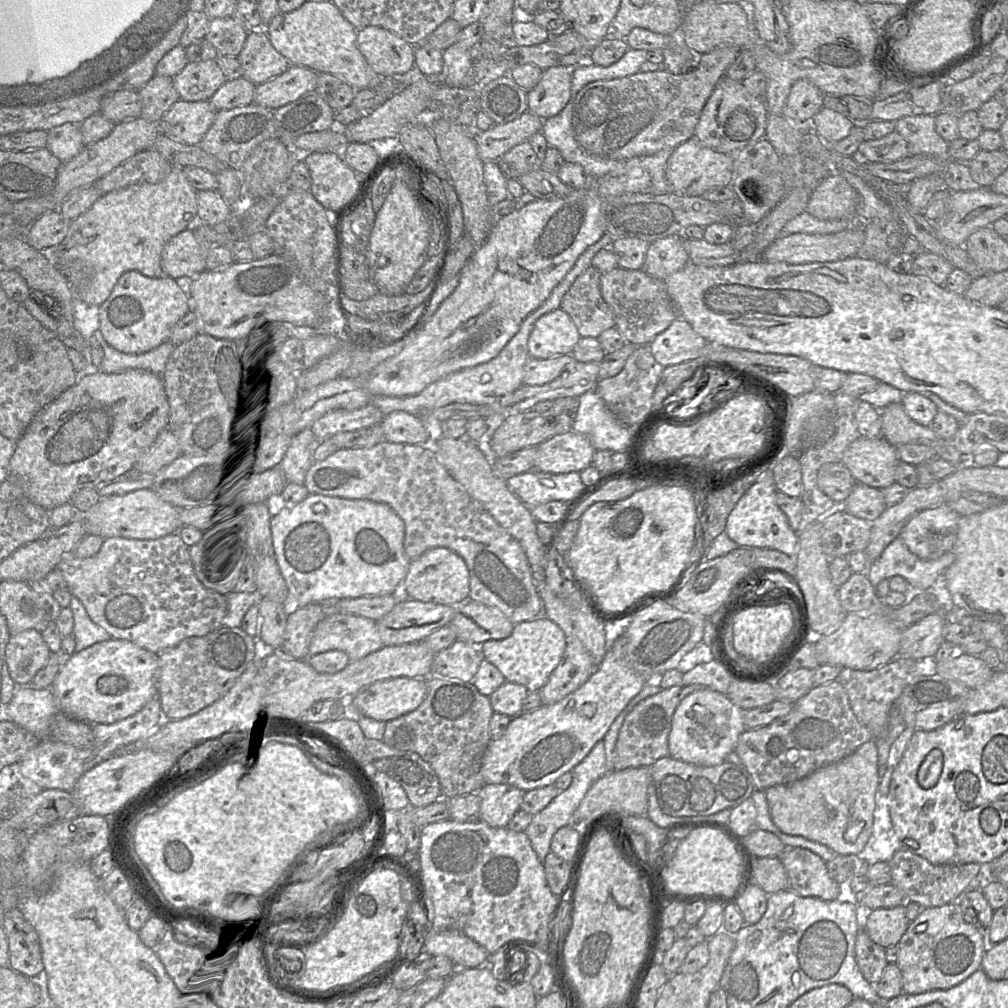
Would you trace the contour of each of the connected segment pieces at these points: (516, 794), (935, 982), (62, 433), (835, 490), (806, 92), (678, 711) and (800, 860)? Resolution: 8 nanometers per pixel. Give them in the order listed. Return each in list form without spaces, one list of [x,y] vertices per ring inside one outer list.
[[[485,784],[477,792],[481,798],[480,820],[492,827],[507,827],[520,810],[524,793],[509,784]]]
[[[957,902],[940,907],[922,908],[918,917],[910,922],[899,943],[896,965],[902,975],[902,990],[905,994],[921,994],[932,990],[949,989],[967,979],[981,968],[983,955],[989,944],[984,934],[974,925],[964,920]]]
[[[128,369],[119,373],[106,374],[97,372],[87,375],[76,384],[62,392],[49,404],[44,406],[33,418],[23,435],[16,443],[16,449],[9,461],[9,475],[22,488],[24,495],[33,503],[45,508],[53,510],[57,506],[71,501],[76,491],[85,487],[99,488],[102,483],[112,482],[118,476],[132,470],[139,458],[154,443],[159,433],[168,426],[170,418],[169,399],[166,393],[164,381],[161,376],[152,372],[141,369]]]
[[[830,462],[820,468],[817,484],[834,502],[843,503],[851,493],[856,480],[842,462]]]
[[[806,79],[797,80],[790,89],[783,116],[789,121],[812,121],[813,116],[823,107],[824,93]]]
[[[709,689],[695,691],[683,698],[675,709],[668,736],[669,756],[697,766],[713,767],[721,765],[725,758],[735,751],[738,739],[745,730],[743,710],[734,705],[725,694]]]
[[[785,846],[778,858],[783,864],[789,890],[802,897],[833,901],[841,893],[841,886],[828,874],[826,862],[809,850]]]

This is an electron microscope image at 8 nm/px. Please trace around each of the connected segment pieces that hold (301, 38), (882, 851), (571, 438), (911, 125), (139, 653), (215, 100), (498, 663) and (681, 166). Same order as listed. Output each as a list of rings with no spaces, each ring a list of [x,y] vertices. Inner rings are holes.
[[[305,1],[298,9],[279,13],[263,27],[273,47],[288,59],[291,65],[309,68],[317,73],[329,73],[351,85],[356,91],[375,88],[382,77],[375,73],[357,47],[357,30],[342,15],[332,1]]]
[[[876,790],[876,806],[872,834],[864,849],[857,855],[869,865],[889,862],[900,850],[900,841],[894,831],[887,806],[887,796],[878,796]]]
[[[570,430],[536,446],[534,469],[553,474],[581,472],[592,465],[595,451],[585,436]]]
[[[935,115],[902,117],[895,121],[895,130],[907,142],[909,156],[928,154],[945,164],[951,160],[948,142],[936,131]]]
[[[110,638],[64,658],[50,688],[59,710],[89,724],[112,724],[138,712],[149,700],[158,697],[158,654],[122,639]]]
[[[244,77],[225,81],[209,99],[217,110],[228,110],[253,103],[255,86]]]
[[[546,616],[514,625],[512,634],[502,640],[482,643],[483,658],[493,664],[506,681],[518,683],[529,692],[539,691],[560,662],[566,648],[566,636],[562,629]]]
[[[694,137],[674,148],[666,164],[670,193],[684,197],[701,197],[704,192],[730,186],[733,180],[734,155],[714,151]]]

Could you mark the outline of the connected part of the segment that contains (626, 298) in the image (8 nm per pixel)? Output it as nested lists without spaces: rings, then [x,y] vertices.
[[[617,267],[600,276],[601,295],[610,307],[615,328],[626,343],[649,345],[652,339],[666,330],[678,318],[665,284],[643,269],[629,270]]]

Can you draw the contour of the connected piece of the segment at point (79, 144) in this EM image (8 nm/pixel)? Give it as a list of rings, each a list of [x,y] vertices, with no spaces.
[[[65,123],[47,131],[46,148],[61,162],[73,159],[84,146],[79,125]]]

